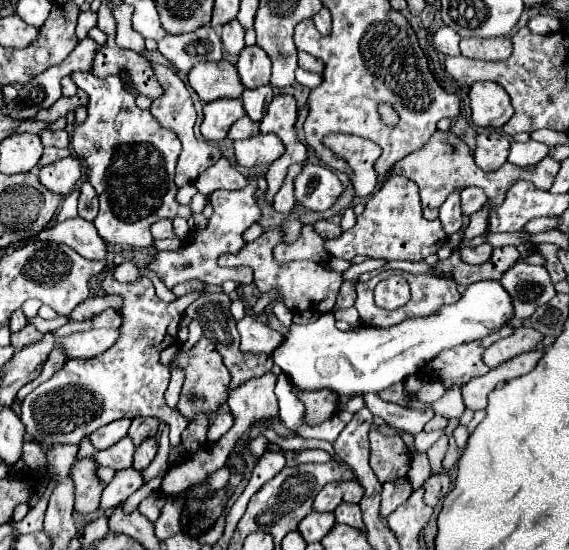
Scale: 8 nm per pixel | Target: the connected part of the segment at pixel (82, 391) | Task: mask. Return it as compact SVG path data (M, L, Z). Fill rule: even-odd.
M111 274L103 278L101 288L105 294L123 296L119 340L95 358L69 360L63 370L37 386L21 402L21 422L33 440L49 448L51 444L79 444L81 438L119 418L153 416L169 424L169 440L179 444L179 436L189 422L165 404L163 394L169 384L169 368L159 362L159 352L177 342L175 336L183 310L205 292L193 290L173 302L163 302L155 296L155 288L145 276L135 284L119 284Z

